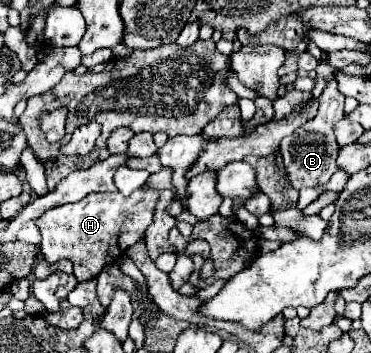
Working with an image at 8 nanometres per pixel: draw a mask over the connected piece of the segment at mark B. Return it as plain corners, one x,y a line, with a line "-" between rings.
329,111
319,113
315,119
307,121
305,125
301,125
299,129
293,131
293,135
285,137
281,141
281,157
283,157
283,167
287,169
289,181
293,185
293,189
301,191
305,187
317,187
329,181
329,177
337,171
337,153
339,153
339,145
335,141
333,135
333,117

